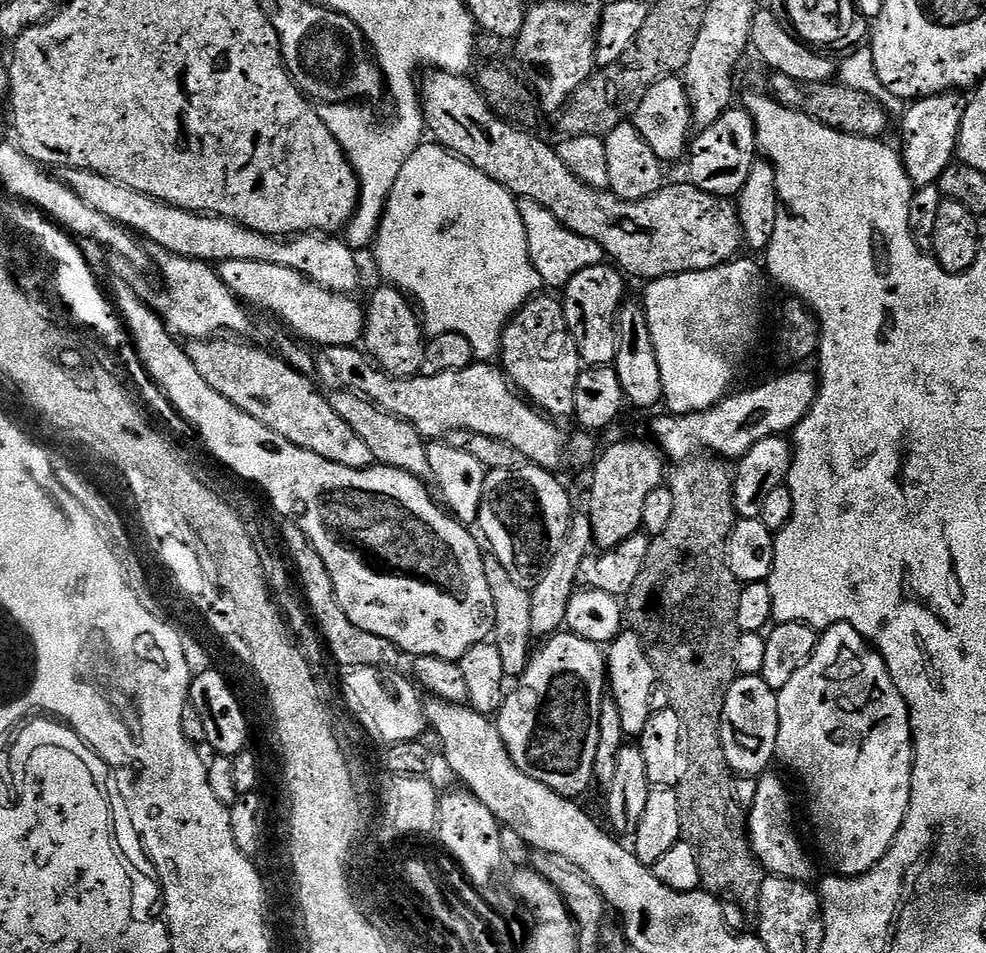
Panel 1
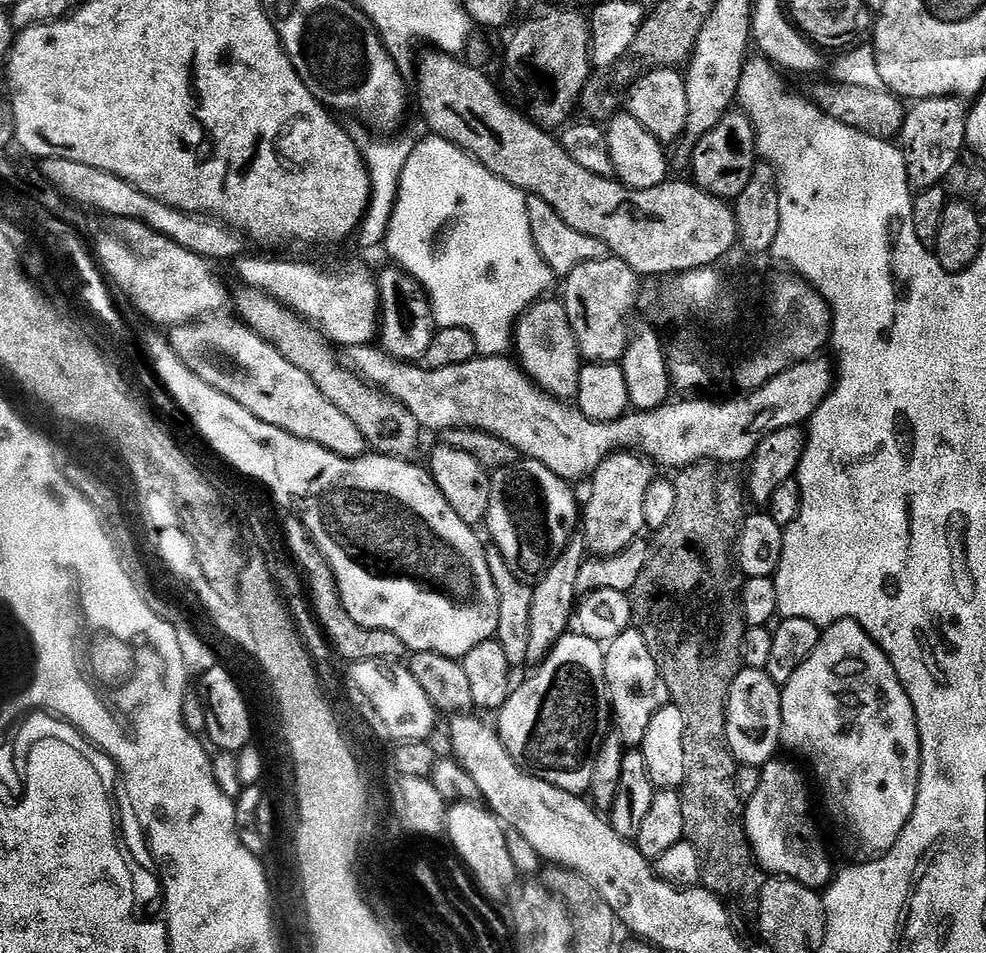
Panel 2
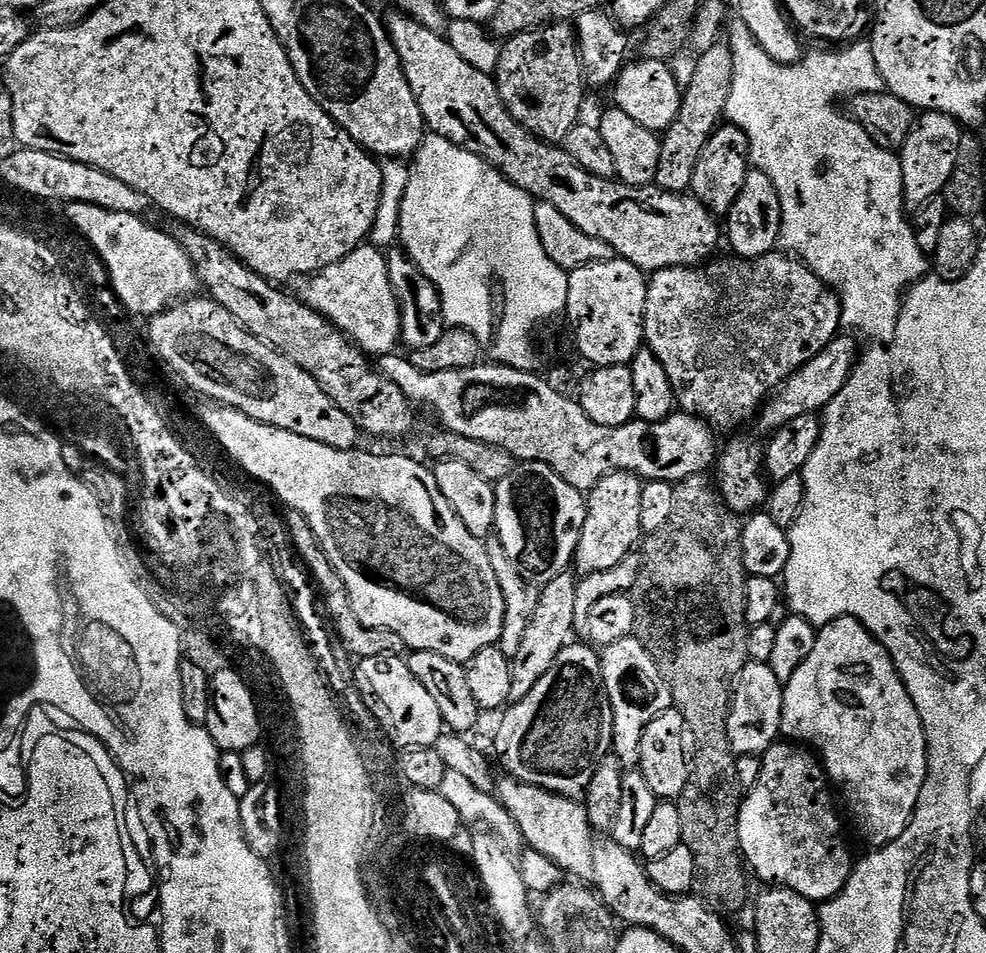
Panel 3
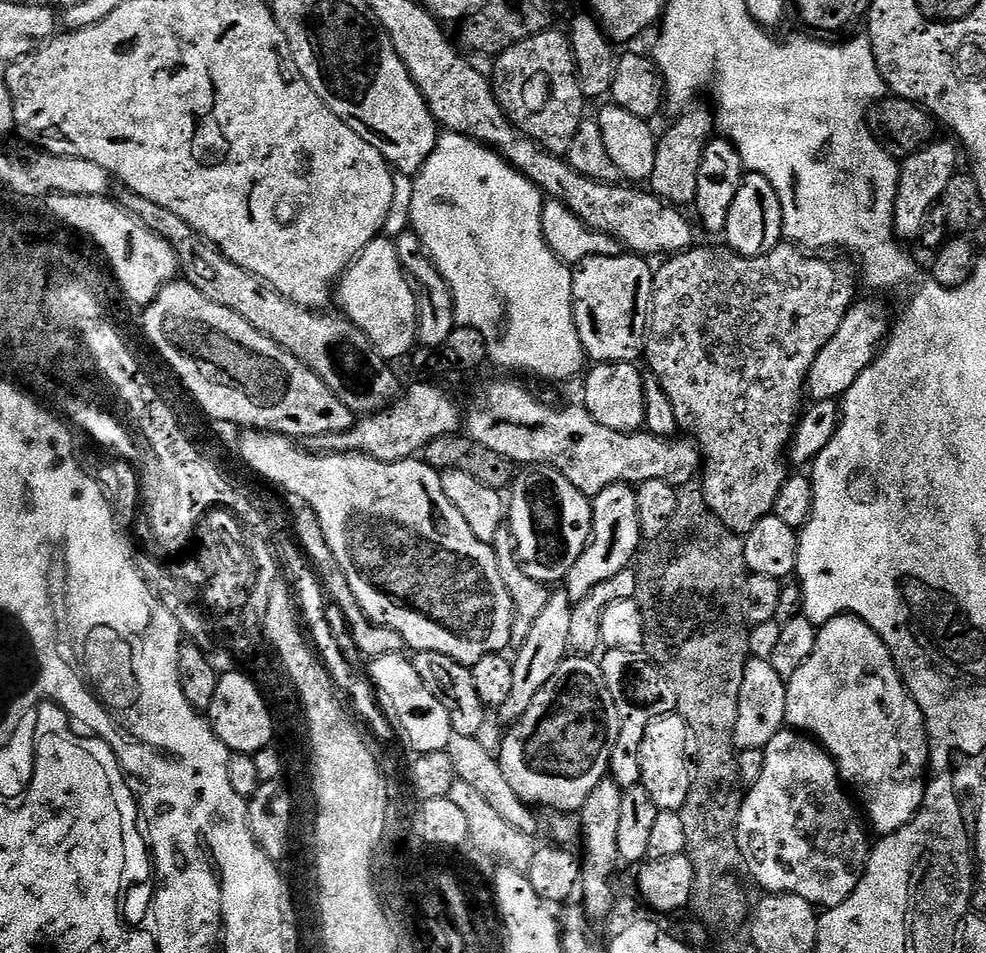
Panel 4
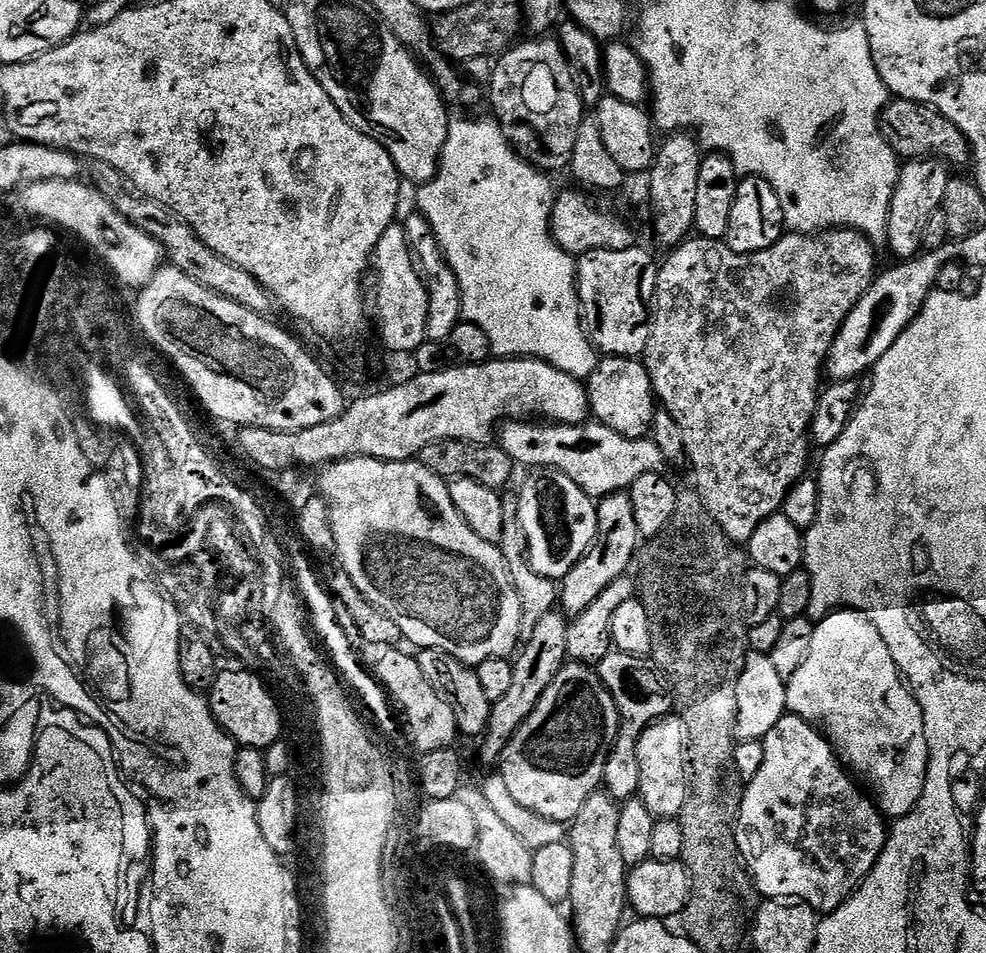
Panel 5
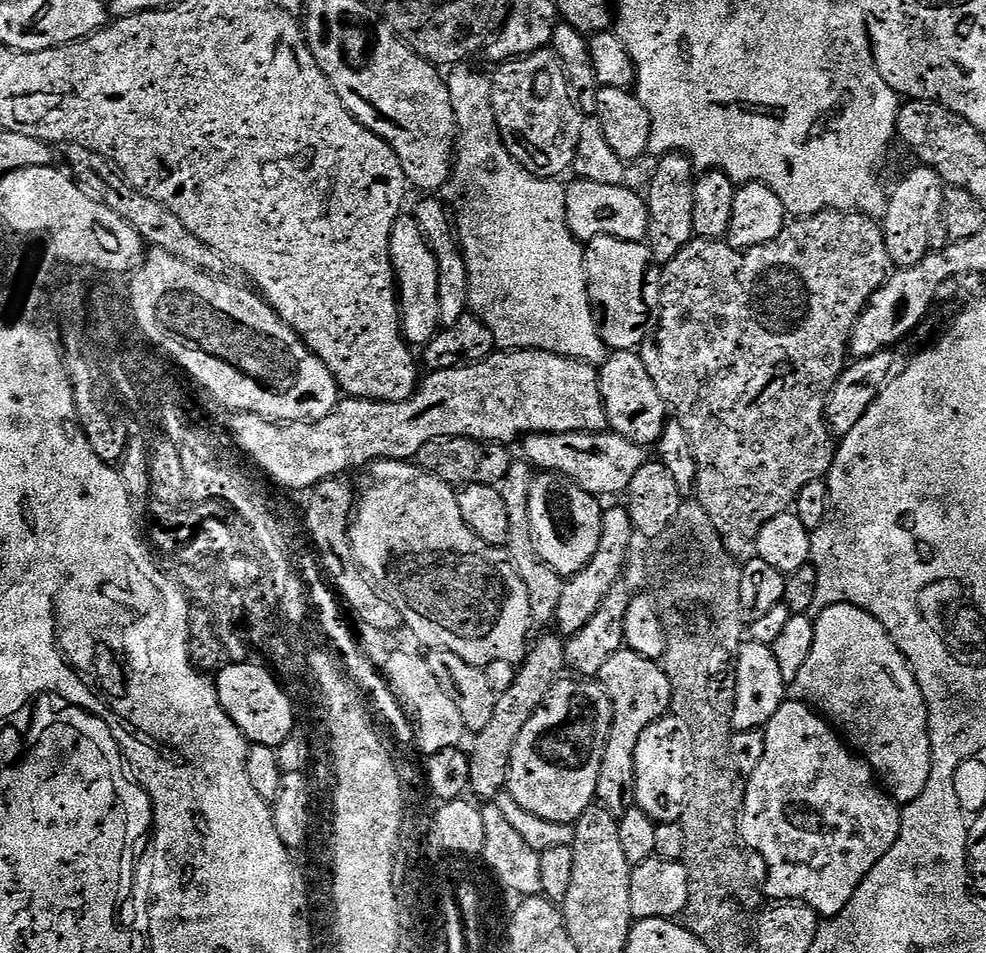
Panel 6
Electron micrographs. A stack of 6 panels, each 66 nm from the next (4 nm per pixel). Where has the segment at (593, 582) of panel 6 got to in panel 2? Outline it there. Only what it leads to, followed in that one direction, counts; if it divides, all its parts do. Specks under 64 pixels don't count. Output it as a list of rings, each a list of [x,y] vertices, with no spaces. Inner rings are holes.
[[[629,452],[608,456],[602,466],[598,466],[598,470],[592,473],[592,493],[588,496],[588,505],[582,508],[582,540],[593,557],[617,556],[645,531],[642,501],[646,498],[646,490],[652,479],[653,465]]]

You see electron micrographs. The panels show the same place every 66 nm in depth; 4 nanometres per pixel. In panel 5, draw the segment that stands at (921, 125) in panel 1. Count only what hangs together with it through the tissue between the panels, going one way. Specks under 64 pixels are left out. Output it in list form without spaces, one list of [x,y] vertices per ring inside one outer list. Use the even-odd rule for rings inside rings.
[[[933,158],[930,160],[910,160],[907,161],[900,169],[900,177],[894,190],[894,198],[890,202],[890,214],[888,215],[888,239],[887,247],[892,247],[892,252],[901,261],[913,259],[921,255],[924,248],[924,235],[926,234],[926,222],[934,213],[941,211],[946,186],[950,179],[949,165]]]

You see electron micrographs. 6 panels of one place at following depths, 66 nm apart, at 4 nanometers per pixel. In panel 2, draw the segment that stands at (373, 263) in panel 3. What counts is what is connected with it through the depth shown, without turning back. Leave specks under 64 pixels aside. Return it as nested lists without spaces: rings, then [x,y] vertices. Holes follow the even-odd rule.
[[[260,256],[237,259],[236,272],[250,288],[261,288],[278,302],[315,324],[333,345],[341,349],[371,344],[377,339],[381,323],[380,291],[376,276],[364,268],[349,272],[319,272],[312,264],[286,260],[263,260]]]

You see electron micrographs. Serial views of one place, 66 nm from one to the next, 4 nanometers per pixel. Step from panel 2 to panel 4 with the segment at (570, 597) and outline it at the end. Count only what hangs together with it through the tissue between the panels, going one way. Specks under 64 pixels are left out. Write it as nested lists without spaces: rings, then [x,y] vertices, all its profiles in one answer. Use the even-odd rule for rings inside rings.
[[[556,591],[549,595],[546,610],[542,610],[542,614],[538,614],[538,619],[535,620],[534,627],[530,629],[526,642],[522,642],[522,646],[515,649],[512,660],[514,682],[510,685],[510,694],[506,697],[506,702],[502,702],[502,706],[498,709],[498,716],[504,726],[511,726],[519,722],[522,714],[526,714],[526,710],[530,710],[534,698],[538,698],[538,690],[542,690],[542,686],[546,686],[546,682],[550,682],[554,670],[558,670],[558,666],[562,666],[562,662],[567,660],[570,655],[572,647],[570,618],[574,601],[569,598],[567,592]]]

